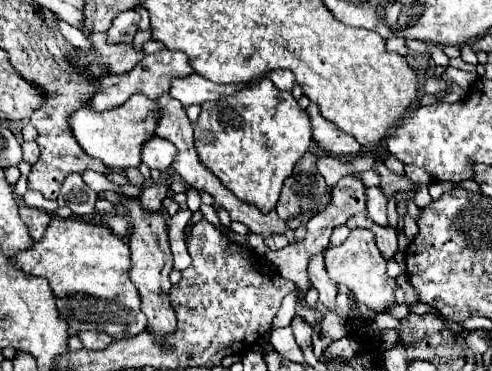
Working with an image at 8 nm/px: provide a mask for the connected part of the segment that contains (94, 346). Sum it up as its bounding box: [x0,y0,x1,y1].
[79,330,113,350]

